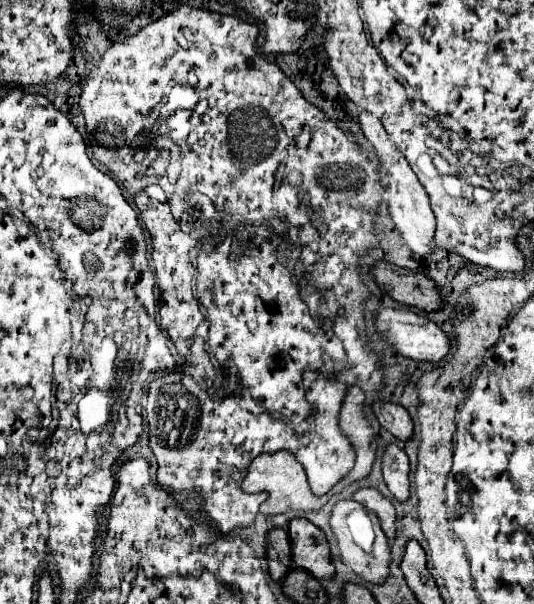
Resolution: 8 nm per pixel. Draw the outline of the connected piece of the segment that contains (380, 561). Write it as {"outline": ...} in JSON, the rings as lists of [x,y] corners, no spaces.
{"outline":[[[343,500],[335,506],[333,514],[331,514],[331,528],[339,540],[339,550],[341,550],[341,558],[343,562],[353,568],[353,572],[357,576],[361,576],[363,580],[367,580],[369,584],[385,584],[387,576],[389,576],[389,562],[391,562],[391,554],[389,548],[385,548],[383,552],[379,548],[373,548],[371,554],[363,552],[349,534],[349,528],[345,524],[345,516],[351,510],[363,508],[361,504],[353,502],[353,500]]]}

